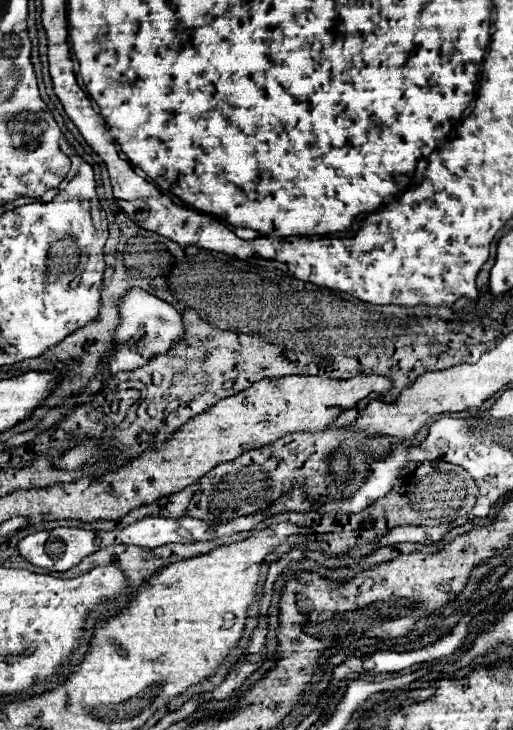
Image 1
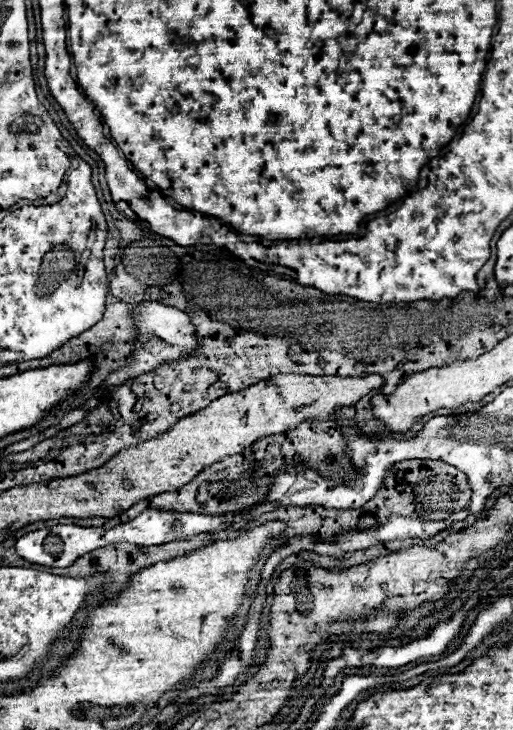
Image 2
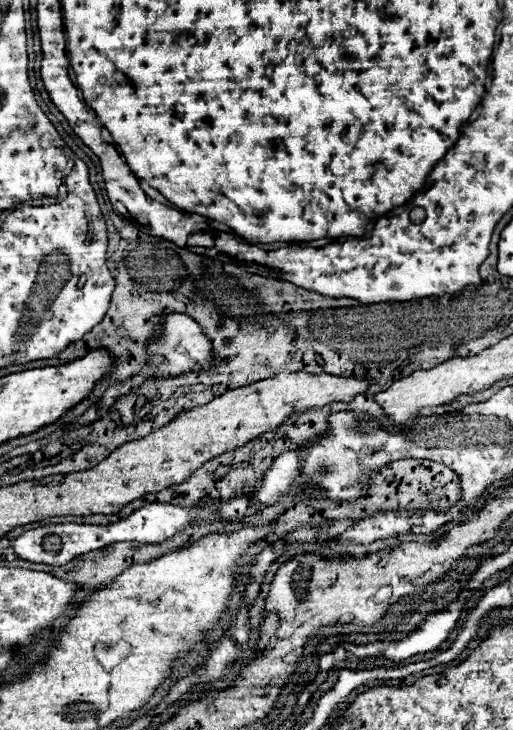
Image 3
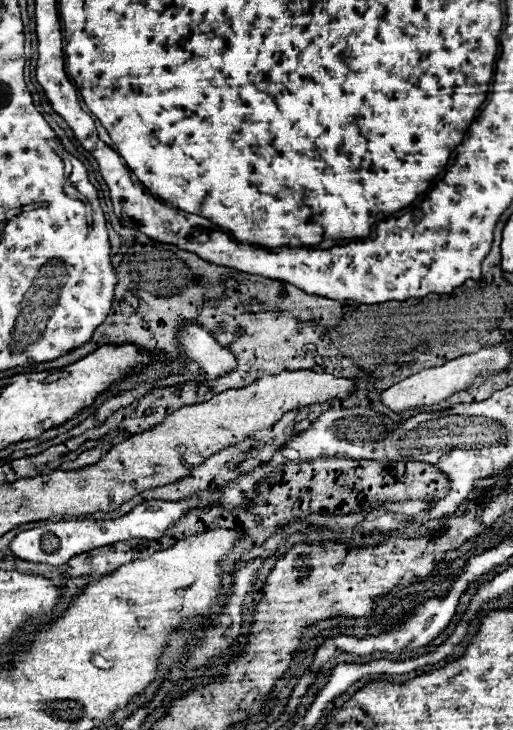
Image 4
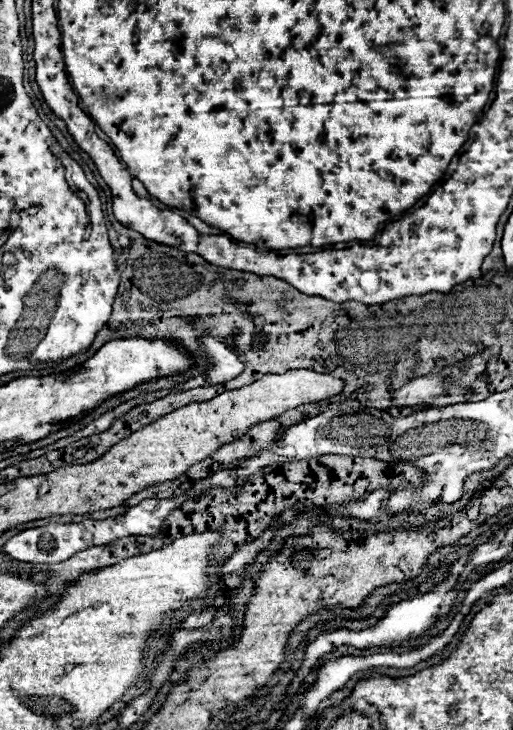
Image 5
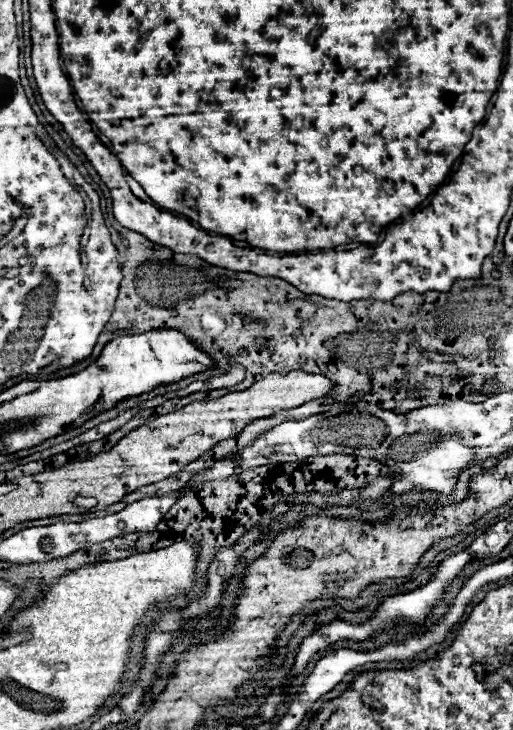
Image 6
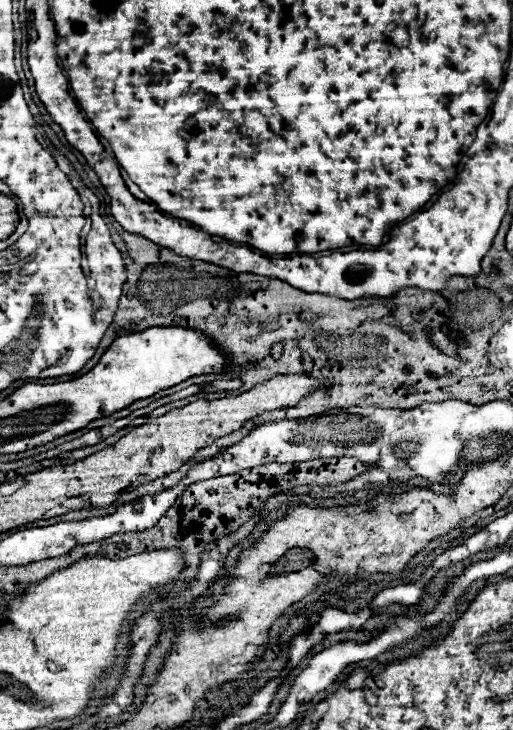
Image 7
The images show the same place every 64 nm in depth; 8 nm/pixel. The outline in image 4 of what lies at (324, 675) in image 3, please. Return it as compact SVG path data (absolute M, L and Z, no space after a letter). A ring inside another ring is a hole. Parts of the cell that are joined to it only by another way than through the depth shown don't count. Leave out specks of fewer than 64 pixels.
M485 551L473 555L467 560L464 569L462 570L459 579L454 583L453 587L449 591L448 595L442 600L434 598L434 600L426 600L426 604L422 606L416 606L408 618L398 624L394 630L386 632L386 634L380 634L380 636L368 636L368 638L354 638L354 636L338 636L338 638L328 638L324 642L324 646L320 646L314 654L314 662L312 662L312 668L310 668L310 674L308 670L300 678L300 702L306 695L306 688L314 683L314 676L316 670L322 668L330 658L334 658L338 652L352 652L352 654L358 654L358 656L366 656L366 654L372 654L372 652L394 652L394 654L404 654L404 652L414 652L414 650L420 650L420 648L426 648L426 646L432 646L434 640L444 634L444 630L450 626L452 618L456 616L456 608L458 608L458 600L461 595L467 590L469 584L476 582L479 577L484 575L484 554Z

